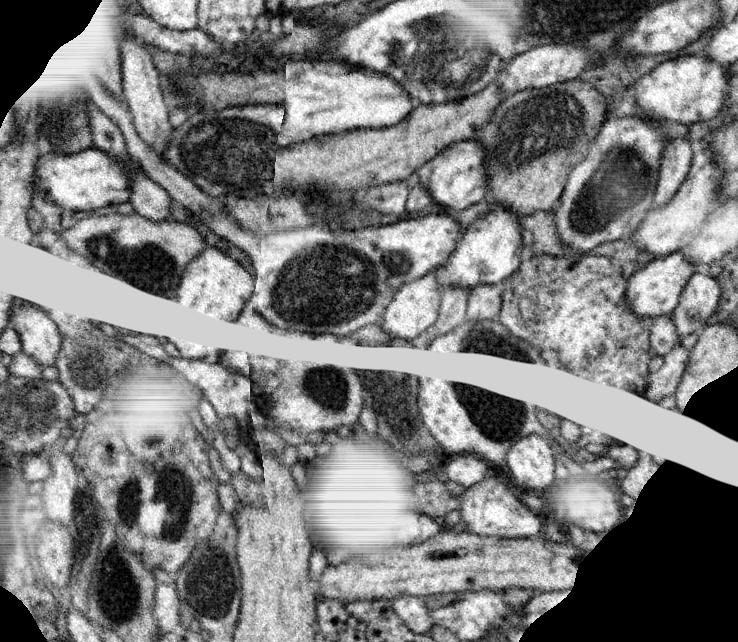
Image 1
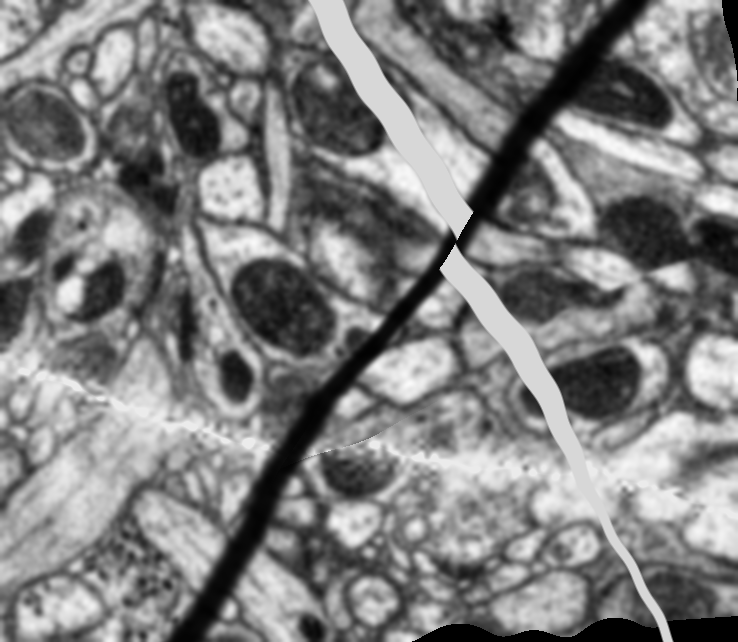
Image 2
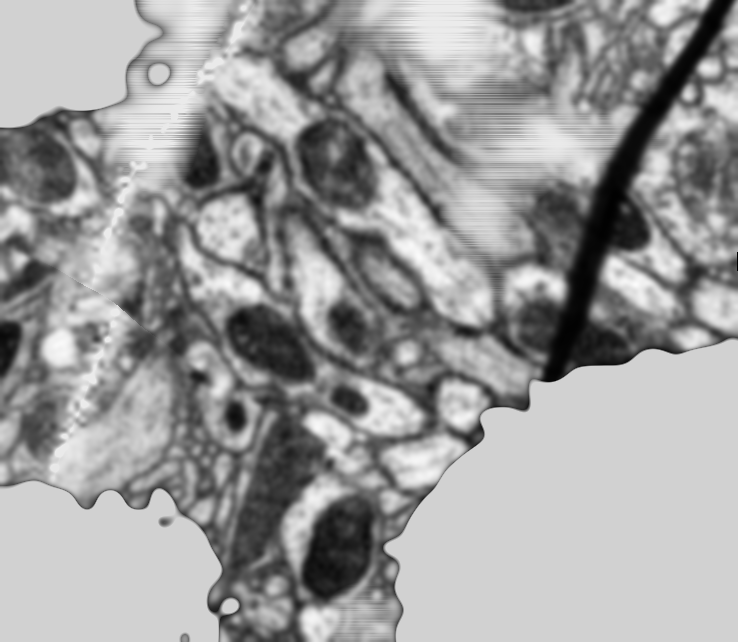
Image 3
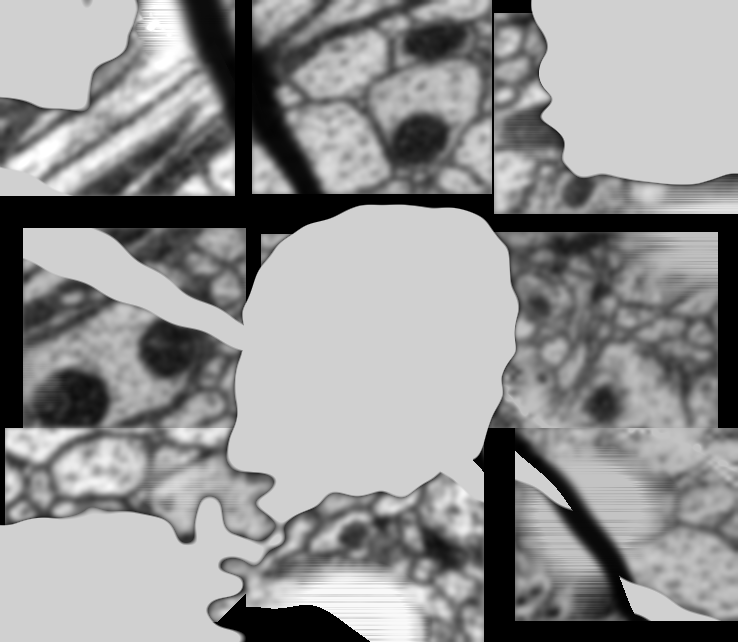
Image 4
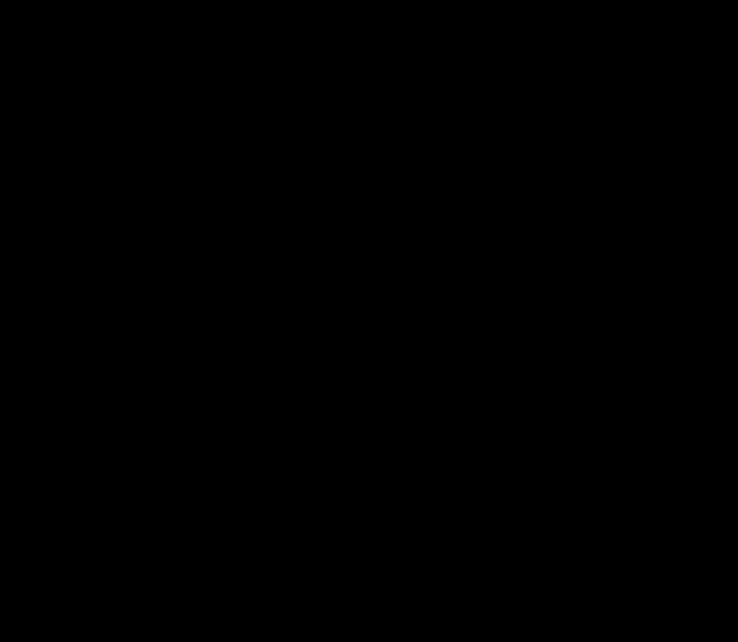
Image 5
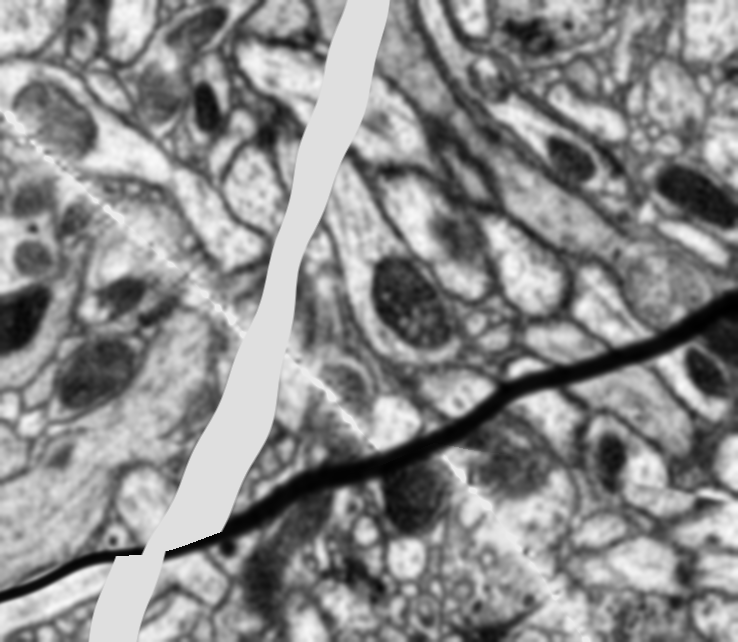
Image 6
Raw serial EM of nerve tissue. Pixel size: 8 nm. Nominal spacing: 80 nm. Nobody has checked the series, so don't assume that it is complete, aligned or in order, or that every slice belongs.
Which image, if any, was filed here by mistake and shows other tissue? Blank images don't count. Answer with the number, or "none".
4

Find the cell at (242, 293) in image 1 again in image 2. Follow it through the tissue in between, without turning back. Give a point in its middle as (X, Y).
(229, 188)

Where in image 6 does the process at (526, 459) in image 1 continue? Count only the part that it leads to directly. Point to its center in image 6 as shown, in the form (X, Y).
(406, 557)

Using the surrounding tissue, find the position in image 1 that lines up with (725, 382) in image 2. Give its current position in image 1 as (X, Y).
(707, 86)

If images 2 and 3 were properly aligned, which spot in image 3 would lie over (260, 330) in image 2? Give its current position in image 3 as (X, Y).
(243, 366)

